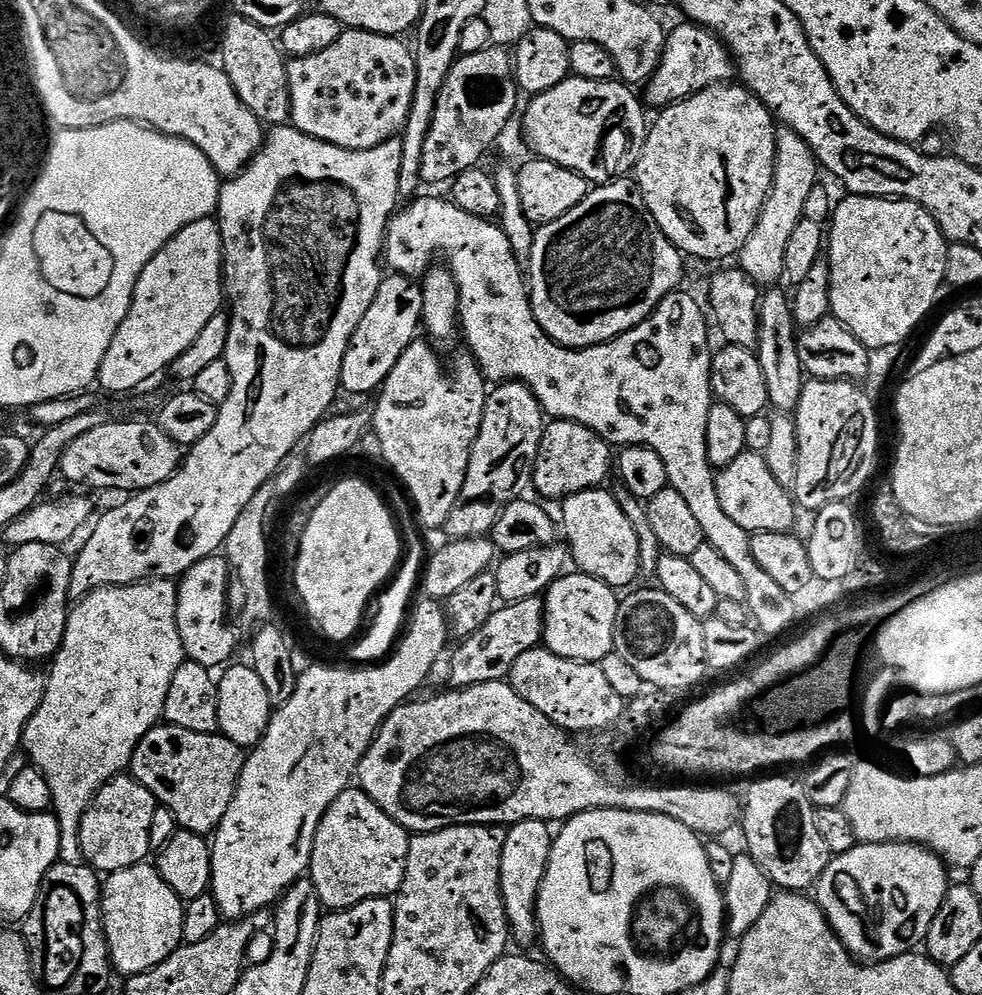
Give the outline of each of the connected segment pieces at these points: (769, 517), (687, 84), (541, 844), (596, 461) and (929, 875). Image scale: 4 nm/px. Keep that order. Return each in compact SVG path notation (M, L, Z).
M743 452L730 466L716 472L718 502L730 517L730 522L742 526L749 534L754 532L787 532L793 526L792 519L798 513L794 496L789 489L783 488L770 474L770 466L758 452Z
M683 22L667 33L660 65L647 81L649 105L667 106L685 100L715 84L731 81L734 76L734 57L713 32L698 24Z
M523 820L511 825L504 833L502 858L500 859L500 893L508 915L508 927L513 941L528 944L538 936L536 900L540 897L540 883L548 869L552 853L554 832L545 821Z
M552 420L544 429L536 468L532 472L532 488L546 499L560 502L588 488L601 487L611 472L613 475L614 452L607 440L573 420Z
M907 842L857 843L846 854L833 856L814 885L814 899L848 951L861 962L879 962L919 949L928 939L930 922L950 887L949 869L930 848Z

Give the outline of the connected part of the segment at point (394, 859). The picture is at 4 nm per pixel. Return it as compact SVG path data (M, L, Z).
M349 786L342 794L338 794L318 826L312 851L310 879L316 887L321 905L328 910L339 910L353 908L364 900L395 897L406 874L409 839L408 829L394 822L394 818L382 811L359 787Z

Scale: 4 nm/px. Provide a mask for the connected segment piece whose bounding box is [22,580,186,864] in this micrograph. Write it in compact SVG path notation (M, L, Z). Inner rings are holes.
M145 580L143 584L113 584L107 588L97 588L83 600L79 601L69 611L66 630L62 638L61 646L64 652L56 651L52 664L52 676L48 680L48 690L44 694L44 701L40 703L39 710L30 718L30 722L24 727L24 739L22 748L28 751L31 767L35 768L41 776L46 778L52 795L51 811L60 823L60 860L65 864L85 863L84 855L80 849L80 819L88 813L88 808L100 792L100 787L110 782L116 776L121 775L131 765L134 750L142 742L142 738L151 728L161 723L166 698L170 694L170 684L174 682L174 674L183 666L186 659L182 646L182 634L178 630L176 621L176 589L177 585L171 580Z

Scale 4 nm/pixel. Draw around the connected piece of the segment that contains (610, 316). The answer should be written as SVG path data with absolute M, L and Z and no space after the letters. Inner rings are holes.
M612 178L606 184L593 187L588 196L582 198L582 202L578 202L578 206L574 206L574 210L562 214L562 218L558 218L554 222L539 225L535 232L536 237L532 240L532 276L530 272L532 313L542 326L544 333L564 348L589 348L595 344L604 344L608 340L618 338L623 332L628 332L634 326L638 326L670 293L681 287L680 275L684 272L685 257L680 249L668 241L666 234L658 226L658 222L654 222L654 214L650 214L635 179Z

